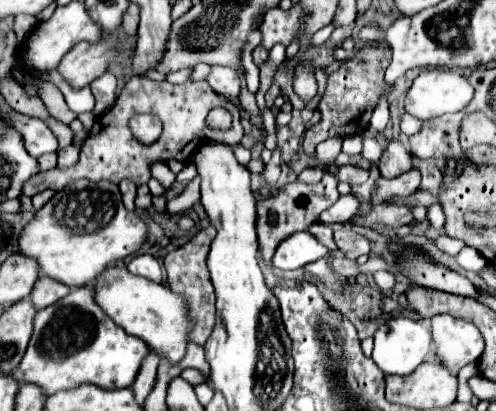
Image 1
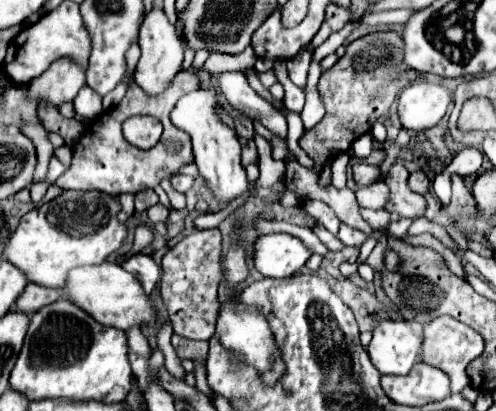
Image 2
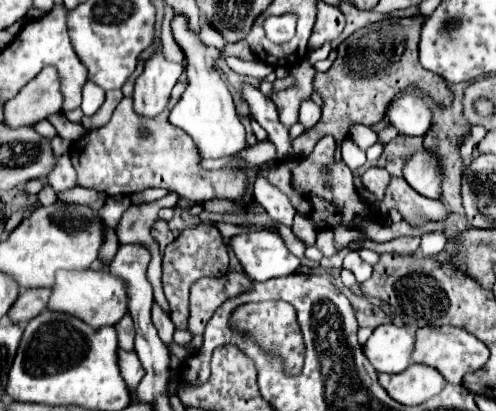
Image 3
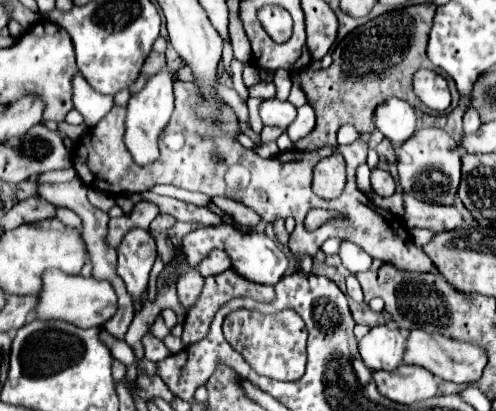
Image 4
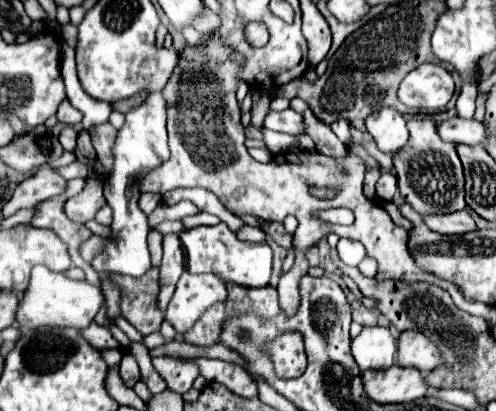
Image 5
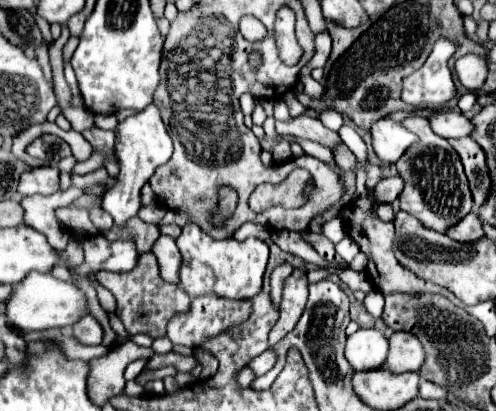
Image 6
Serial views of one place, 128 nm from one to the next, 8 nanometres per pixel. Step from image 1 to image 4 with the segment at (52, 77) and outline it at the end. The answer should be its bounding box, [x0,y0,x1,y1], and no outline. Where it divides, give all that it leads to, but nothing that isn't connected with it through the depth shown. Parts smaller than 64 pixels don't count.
[72,74,114,128]

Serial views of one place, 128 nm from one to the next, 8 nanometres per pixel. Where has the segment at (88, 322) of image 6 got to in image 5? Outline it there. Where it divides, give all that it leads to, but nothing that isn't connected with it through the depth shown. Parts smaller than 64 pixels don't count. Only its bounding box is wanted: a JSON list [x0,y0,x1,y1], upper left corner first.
[80,322,120,350]

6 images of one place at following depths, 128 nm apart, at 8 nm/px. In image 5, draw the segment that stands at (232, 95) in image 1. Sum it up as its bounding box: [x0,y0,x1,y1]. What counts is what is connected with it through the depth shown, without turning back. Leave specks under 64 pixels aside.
[264,108,304,134]

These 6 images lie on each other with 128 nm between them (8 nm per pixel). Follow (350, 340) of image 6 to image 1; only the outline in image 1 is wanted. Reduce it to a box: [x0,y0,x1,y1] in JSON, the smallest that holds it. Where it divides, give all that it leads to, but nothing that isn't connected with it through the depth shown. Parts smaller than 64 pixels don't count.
[372,318,432,374]

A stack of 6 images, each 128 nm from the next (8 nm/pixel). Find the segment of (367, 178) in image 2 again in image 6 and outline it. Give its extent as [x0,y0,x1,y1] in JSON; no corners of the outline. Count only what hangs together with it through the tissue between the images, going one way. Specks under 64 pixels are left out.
[372,176,404,204]

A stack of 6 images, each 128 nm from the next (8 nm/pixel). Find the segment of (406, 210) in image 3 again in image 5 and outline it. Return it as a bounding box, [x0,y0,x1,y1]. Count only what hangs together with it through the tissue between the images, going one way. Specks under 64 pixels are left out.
[422,212,476,234]

